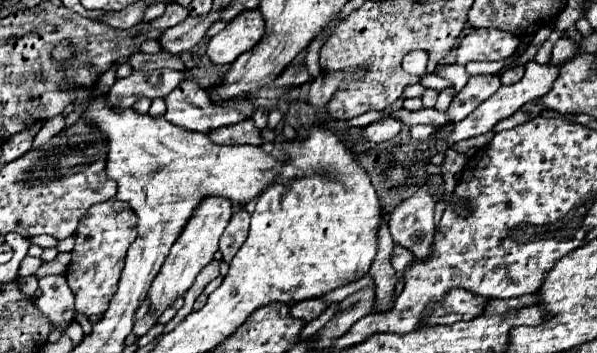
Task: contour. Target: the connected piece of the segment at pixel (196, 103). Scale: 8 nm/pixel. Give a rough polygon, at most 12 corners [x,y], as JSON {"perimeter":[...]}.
{"perimeter":[[194,80],[165,97],[165,119],[209,133],[245,119],[211,101]]}

